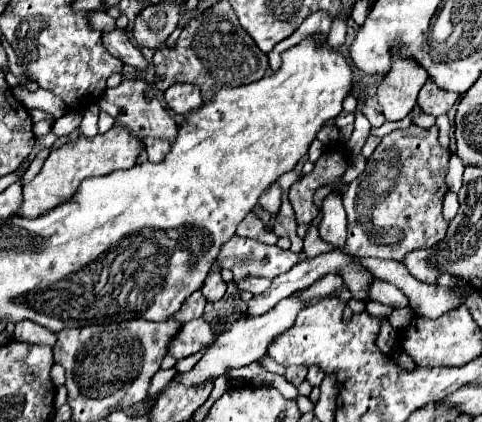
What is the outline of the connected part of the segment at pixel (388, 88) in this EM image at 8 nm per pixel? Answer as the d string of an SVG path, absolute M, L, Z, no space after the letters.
M399 48L391 50L391 70L377 86L377 98L385 120L403 120L415 106L417 94L429 74L423 66L409 56L403 56Z

